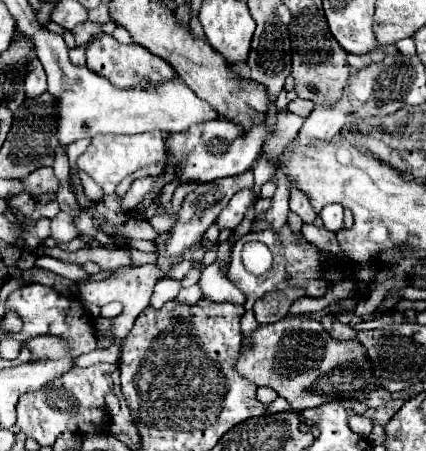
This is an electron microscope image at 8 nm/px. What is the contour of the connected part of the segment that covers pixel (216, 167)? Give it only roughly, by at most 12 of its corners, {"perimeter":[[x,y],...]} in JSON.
{"perimeter":[[214,120],[168,134],[180,182],[238,176],[276,126]]}

